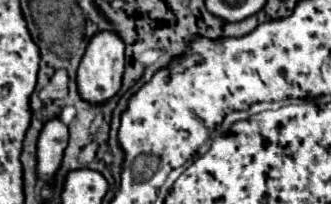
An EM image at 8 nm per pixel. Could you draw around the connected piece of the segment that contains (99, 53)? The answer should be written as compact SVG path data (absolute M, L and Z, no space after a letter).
M100 30L92 36L92 40L86 46L86 52L82 56L82 62L78 66L78 90L84 100L92 100L94 104L104 102L106 98L112 98L122 84L122 72L124 72L124 42L118 32L112 30Z

